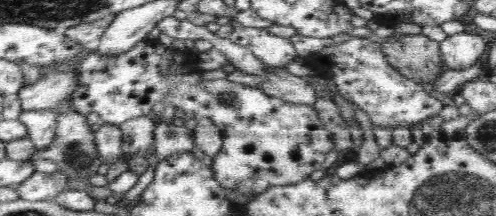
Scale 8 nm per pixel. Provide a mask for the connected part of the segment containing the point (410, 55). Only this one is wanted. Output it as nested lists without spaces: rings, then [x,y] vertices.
[[[394,33],[381,42],[381,51],[389,65],[405,78],[417,83],[433,84],[447,69],[441,58],[440,43],[422,34]]]

